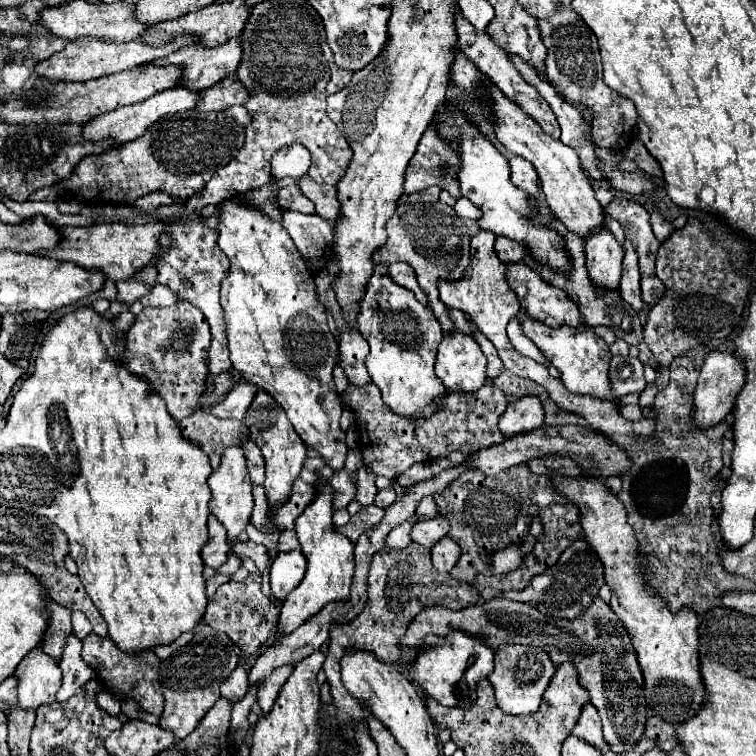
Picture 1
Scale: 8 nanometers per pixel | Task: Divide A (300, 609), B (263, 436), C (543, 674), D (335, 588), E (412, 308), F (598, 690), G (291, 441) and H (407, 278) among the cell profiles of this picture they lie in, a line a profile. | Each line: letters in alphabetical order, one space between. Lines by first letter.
A D
B G
C
E
F
H

